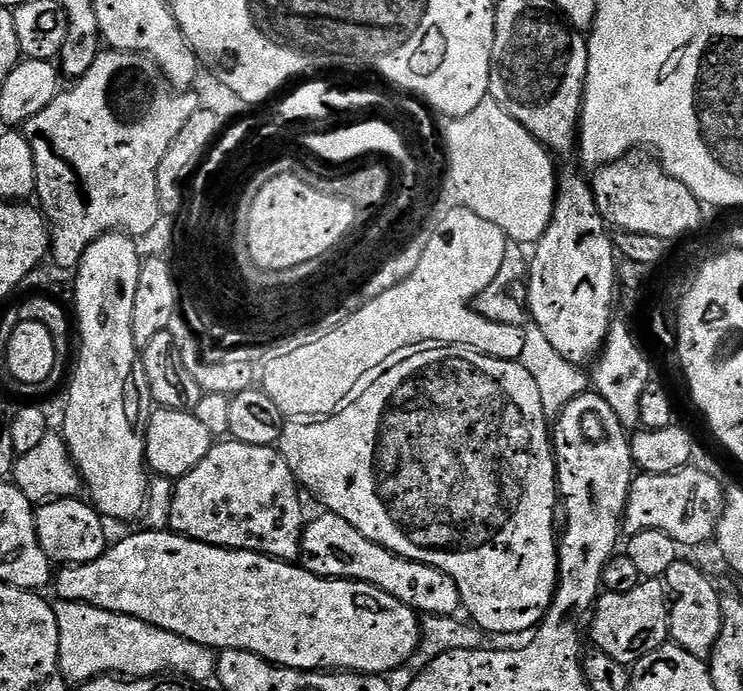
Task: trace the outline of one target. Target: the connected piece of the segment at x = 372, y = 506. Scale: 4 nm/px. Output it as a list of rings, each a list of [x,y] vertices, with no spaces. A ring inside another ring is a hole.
[[[430,352],[428,356],[416,356],[415,362],[408,363],[402,370],[393,373],[383,386],[377,386],[371,399],[366,403],[358,406],[358,410],[353,408],[343,408],[340,411],[323,418],[313,419],[311,422],[301,422],[299,419],[292,418],[285,423],[284,433],[278,445],[280,452],[286,458],[286,462],[290,466],[290,470],[295,474],[296,479],[300,481],[301,489],[313,492],[322,503],[325,504],[327,511],[334,516],[340,516],[346,522],[350,522],[350,526],[354,526],[354,530],[358,530],[366,538],[370,538],[370,542],[374,542],[378,546],[382,546],[388,552],[393,552],[395,556],[405,556],[408,560],[414,562],[422,562],[428,564],[431,568],[442,570],[448,576],[454,578],[454,582],[460,591],[460,600],[463,607],[468,608],[467,615],[470,617],[471,623],[475,624],[481,632],[491,634],[497,632],[500,636],[512,636],[515,632],[531,633],[537,626],[545,623],[544,616],[554,604],[556,595],[556,585],[558,583],[558,573],[560,570],[560,557],[558,555],[558,536],[556,540],[556,508],[558,512],[558,485],[556,483],[556,453],[554,451],[554,436],[550,431],[550,416],[545,412],[542,406],[542,394],[538,392],[538,385],[534,383],[534,378],[530,378],[530,370],[526,370],[523,364],[515,360],[499,360],[493,356],[472,356],[469,352]]]

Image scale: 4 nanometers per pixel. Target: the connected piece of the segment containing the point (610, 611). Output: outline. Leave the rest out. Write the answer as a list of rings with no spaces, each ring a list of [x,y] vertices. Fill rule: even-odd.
[[[663,579],[644,580],[630,594],[614,594],[605,591],[594,606],[591,613],[592,640],[599,651],[610,654],[618,662],[629,666],[646,654],[658,650],[669,643],[668,613],[670,611],[670,596],[666,591]]]

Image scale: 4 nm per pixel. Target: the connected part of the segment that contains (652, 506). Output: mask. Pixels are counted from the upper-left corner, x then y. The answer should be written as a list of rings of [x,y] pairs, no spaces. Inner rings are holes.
[[[689,466],[670,474],[637,475],[628,495],[623,531],[633,536],[642,530],[662,530],[685,549],[696,548],[708,539],[711,541],[724,517],[726,488],[720,485],[718,477],[696,467]]]

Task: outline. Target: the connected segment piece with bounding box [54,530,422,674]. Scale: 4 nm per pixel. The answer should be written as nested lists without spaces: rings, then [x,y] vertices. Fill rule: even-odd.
[[[143,530],[128,536],[111,545],[94,562],[86,562],[75,566],[64,566],[55,573],[54,589],[56,596],[62,600],[77,600],[79,604],[89,604],[102,610],[110,610],[118,614],[126,614],[138,618],[142,622],[152,624],[155,628],[170,630],[170,634],[178,634],[190,642],[198,642],[202,646],[213,650],[227,650],[233,648],[239,652],[253,652],[271,664],[280,664],[283,668],[299,668],[301,670],[351,670],[361,674],[389,674],[395,668],[400,668],[412,655],[417,655],[422,637],[422,620],[415,608],[398,602],[386,590],[361,580],[337,580],[326,576],[317,576],[308,571],[307,567],[296,562],[276,560],[273,556],[263,556],[257,552],[235,552],[233,548],[219,548],[203,544],[178,535],[171,530]]]

